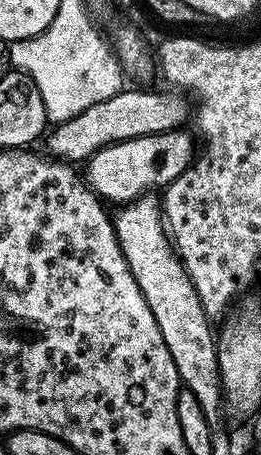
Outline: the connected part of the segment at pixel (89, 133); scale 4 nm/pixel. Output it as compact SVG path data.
M123 89L108 97L108 101L99 101L97 105L84 109L84 113L76 113L76 117L68 121L53 124L45 136L45 154L49 158L60 159L71 165L82 165L91 155L108 145L116 145L132 137L179 130L185 124L183 122L189 120L192 107L189 98L185 98L181 90L166 91Z

